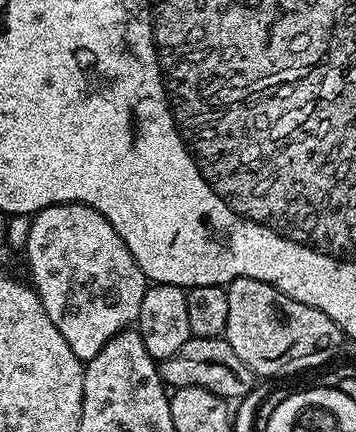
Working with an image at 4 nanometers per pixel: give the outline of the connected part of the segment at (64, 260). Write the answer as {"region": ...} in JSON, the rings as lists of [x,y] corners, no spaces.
{"region":[[[63,203],[32,214],[23,256],[29,260],[31,284],[47,315],[51,315],[51,323],[59,327],[59,335],[67,339],[67,347],[82,363],[98,355],[112,336],[134,324],[129,317],[115,317],[109,311],[97,313],[101,301],[97,293],[103,288],[101,277],[112,278],[123,265],[129,269],[135,259],[127,251],[127,243],[119,239],[119,231],[95,207]]]}

